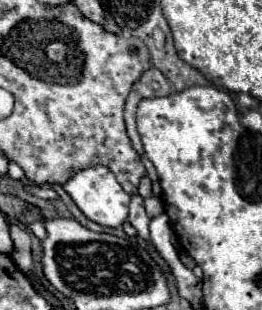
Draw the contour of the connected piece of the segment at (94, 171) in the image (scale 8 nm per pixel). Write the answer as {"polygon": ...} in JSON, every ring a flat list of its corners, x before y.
{"polygon":[[91,165,81,171,75,171,63,189,69,193,69,197,75,201,75,205,83,211,83,215,99,225,105,227,119,227,125,223,129,213,129,201,131,197,123,191,123,187,117,183,115,175,105,165]]}

